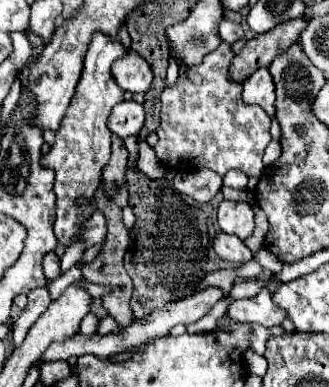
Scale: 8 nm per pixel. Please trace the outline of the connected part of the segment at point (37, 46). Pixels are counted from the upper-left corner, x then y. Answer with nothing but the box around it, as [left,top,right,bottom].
[26,32,46,66]

